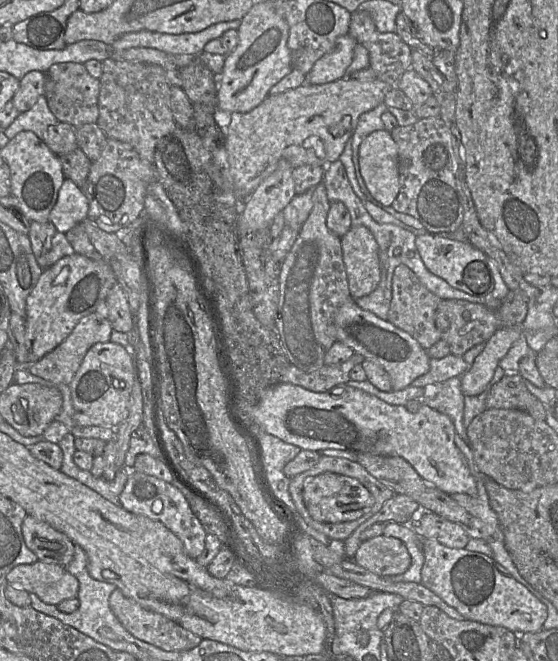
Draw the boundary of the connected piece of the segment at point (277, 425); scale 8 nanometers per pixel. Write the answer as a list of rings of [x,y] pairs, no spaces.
[[[280,382],[262,393],[260,401],[253,407],[252,415],[246,406],[246,416],[266,433],[302,450],[318,452],[338,449],[356,454],[399,456],[405,459],[422,479],[440,491],[448,495],[467,494],[472,497],[477,495],[475,478],[454,441],[456,431],[453,422],[447,415],[429,407],[426,403],[422,403],[419,410],[412,413],[406,406],[388,404],[347,384],[340,384],[327,392],[312,392],[298,385]]]

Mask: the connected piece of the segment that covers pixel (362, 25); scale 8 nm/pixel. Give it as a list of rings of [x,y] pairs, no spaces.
[[[369,12],[351,13],[349,33],[369,52],[370,68],[377,79],[397,87],[402,75],[411,68],[411,48],[396,33],[379,32]]]

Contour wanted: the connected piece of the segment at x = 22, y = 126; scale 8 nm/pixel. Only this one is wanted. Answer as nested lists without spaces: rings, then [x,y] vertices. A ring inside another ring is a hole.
[[[41,95],[36,104],[30,110],[20,113],[4,133],[11,140],[19,132],[32,131],[46,143],[48,127],[58,123],[59,120],[48,107],[46,96]]]

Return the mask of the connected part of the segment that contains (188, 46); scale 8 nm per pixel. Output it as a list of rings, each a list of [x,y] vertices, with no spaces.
[[[241,20],[220,22],[196,33],[167,34],[142,30],[122,35],[111,46],[114,51],[130,48],[152,48],[168,54],[199,55],[205,45],[216,38],[220,38],[230,29],[238,30]]]

